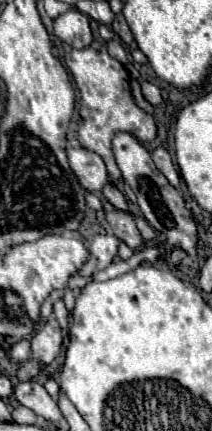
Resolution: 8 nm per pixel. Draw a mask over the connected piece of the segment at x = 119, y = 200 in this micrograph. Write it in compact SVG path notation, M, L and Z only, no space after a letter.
M108 183L108 185L102 189L102 193L104 193L104 197L106 197L116 209L122 209L122 211L128 209L128 203L126 203L124 195L122 195L122 193L118 191L118 187L114 187L112 183Z

